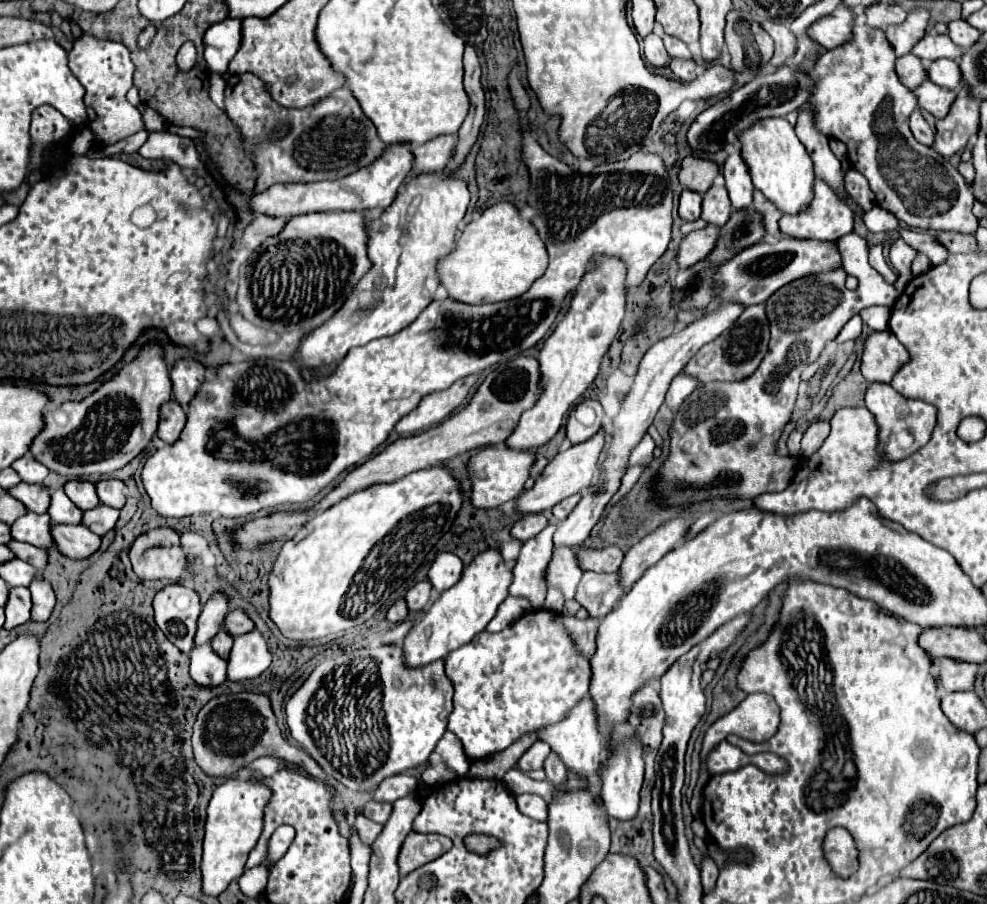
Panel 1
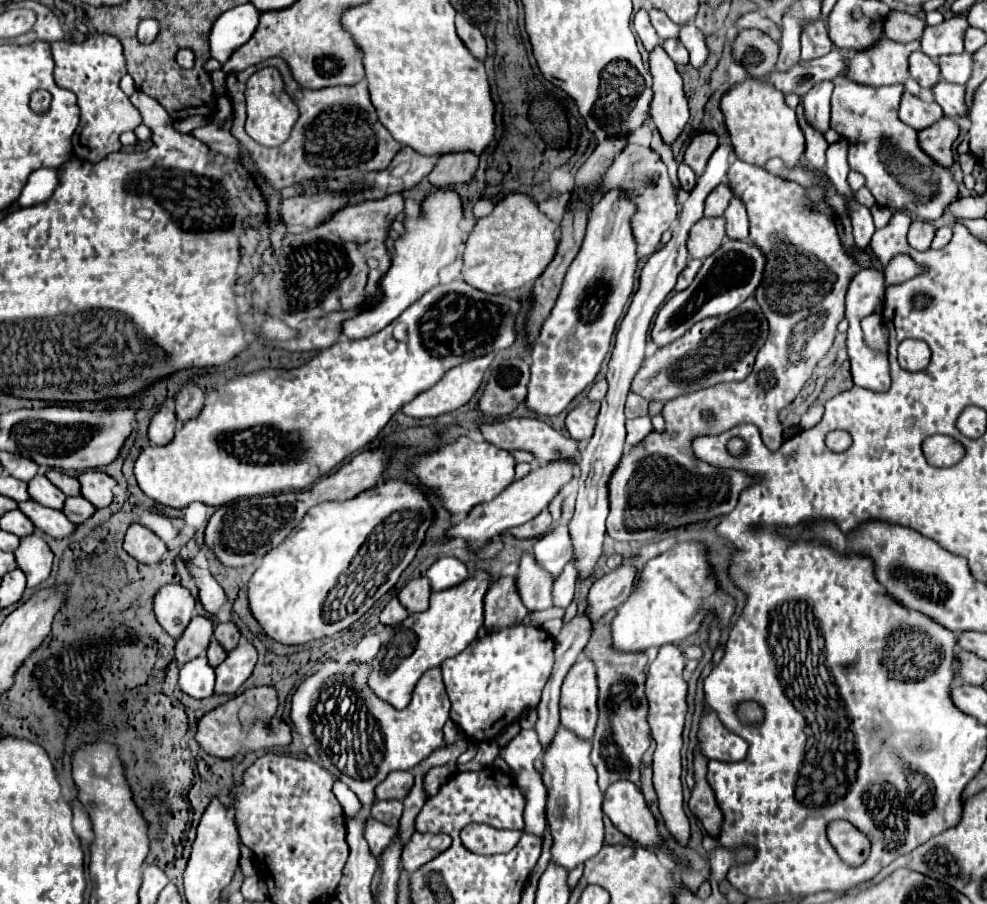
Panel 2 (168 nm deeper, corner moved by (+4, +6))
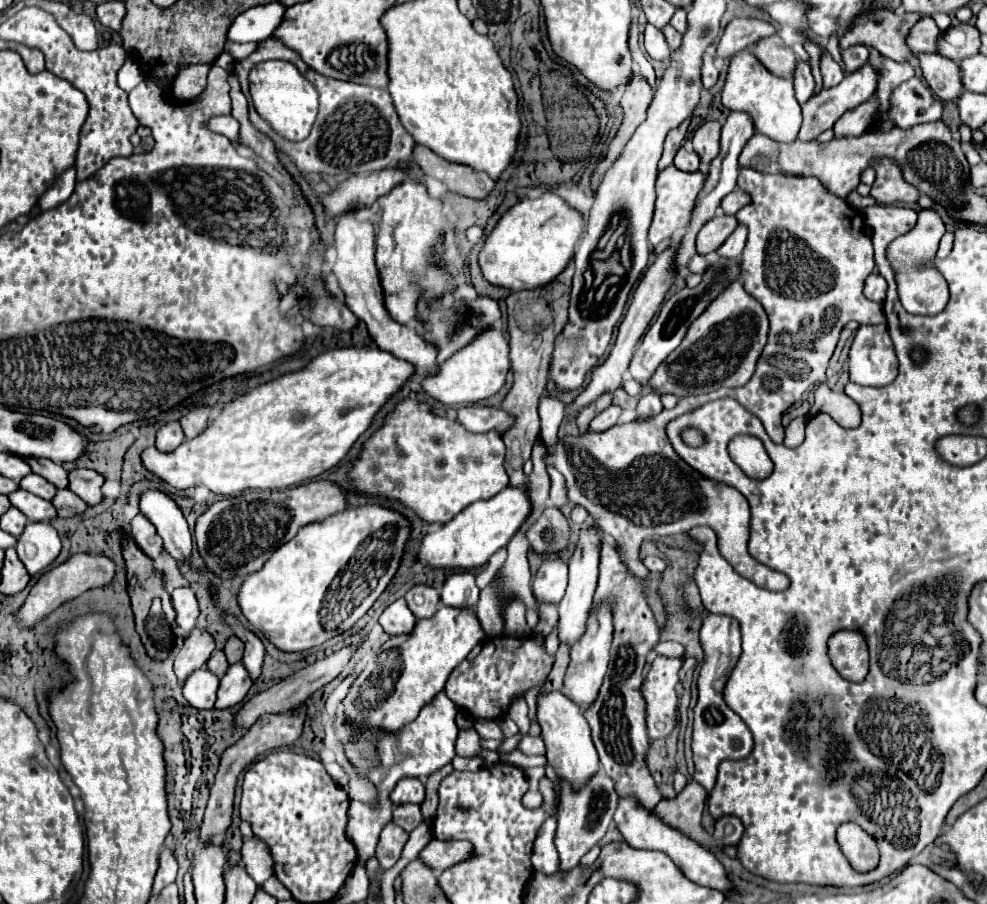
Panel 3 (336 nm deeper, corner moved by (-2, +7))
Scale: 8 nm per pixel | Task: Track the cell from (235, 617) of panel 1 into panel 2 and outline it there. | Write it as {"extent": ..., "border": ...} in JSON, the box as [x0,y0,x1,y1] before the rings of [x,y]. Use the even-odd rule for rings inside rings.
{"extent":[214,621,240,653],"border":[[[228,621],[228,623],[218,623],[216,629],[214,629],[214,639],[224,647],[226,653],[230,653],[236,645],[238,645],[238,639],[240,639],[240,631],[238,627]]]}

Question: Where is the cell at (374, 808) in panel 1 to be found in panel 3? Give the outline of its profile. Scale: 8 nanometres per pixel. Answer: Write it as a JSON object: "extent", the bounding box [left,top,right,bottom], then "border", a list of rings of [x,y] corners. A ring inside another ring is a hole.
{"extent":[392,804,422,832],"border":[[[400,804],[400,806],[396,806],[394,814],[392,814],[392,822],[402,826],[406,832],[412,832],[422,822],[420,806],[416,806],[416,804]]]}

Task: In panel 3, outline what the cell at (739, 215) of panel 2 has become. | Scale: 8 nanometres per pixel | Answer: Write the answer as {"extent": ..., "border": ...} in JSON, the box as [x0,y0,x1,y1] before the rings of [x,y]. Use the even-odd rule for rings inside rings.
{"extent":[716,224,746,258],"border":[[[738,224],[738,228],[728,236],[728,240],[720,246],[720,250],[716,252],[718,256],[726,256],[726,258],[738,258],[744,250],[744,244],[746,244],[746,226],[744,224]]]}

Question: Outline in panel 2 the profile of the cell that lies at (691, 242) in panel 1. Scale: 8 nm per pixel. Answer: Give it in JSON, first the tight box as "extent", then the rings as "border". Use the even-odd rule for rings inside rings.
{"extent":[688,217,724,259],"border":[[[704,217],[692,229],[688,237],[688,251],[692,259],[706,259],[710,257],[724,239],[724,217]]]}

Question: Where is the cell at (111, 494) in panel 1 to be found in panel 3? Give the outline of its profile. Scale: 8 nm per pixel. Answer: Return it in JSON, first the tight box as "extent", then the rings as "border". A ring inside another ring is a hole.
{"extent":[68,468,104,506],"border":[[[76,468],[76,470],[70,470],[68,472],[68,488],[72,492],[80,492],[78,496],[88,504],[88,506],[96,506],[102,502],[102,484],[104,484],[104,476],[94,472],[94,470],[88,470],[88,468]]]}

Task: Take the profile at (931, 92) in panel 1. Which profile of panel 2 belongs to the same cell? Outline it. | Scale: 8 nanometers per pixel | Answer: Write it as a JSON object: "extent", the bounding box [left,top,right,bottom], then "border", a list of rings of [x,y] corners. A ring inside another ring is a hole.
{"extent":[932,81,968,117],"border":[[[940,81],[938,85],[934,85],[932,93],[946,117],[966,117],[968,115],[966,87],[958,87],[958,85],[950,85],[946,81]]]}

